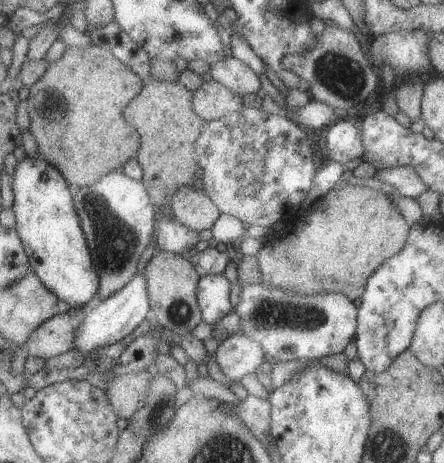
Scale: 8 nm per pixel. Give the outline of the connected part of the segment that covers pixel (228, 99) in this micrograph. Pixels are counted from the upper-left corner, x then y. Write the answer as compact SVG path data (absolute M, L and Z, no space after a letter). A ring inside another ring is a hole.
M209 80L201 82L192 93L191 108L207 123L242 108L241 98L218 82Z

